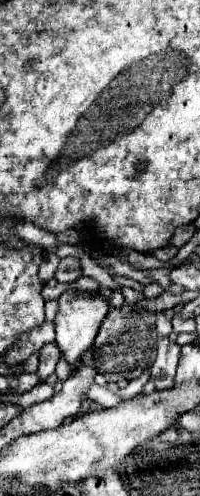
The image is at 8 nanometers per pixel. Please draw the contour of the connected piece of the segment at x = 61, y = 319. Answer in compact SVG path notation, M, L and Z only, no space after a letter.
M68 288L60 298L58 298L58 314L54 318L54 326L56 326L56 344L62 350L64 360L74 366L82 354L92 346L98 328L102 324L102 320L106 318L110 304L98 294L98 292L82 292L76 288Z

